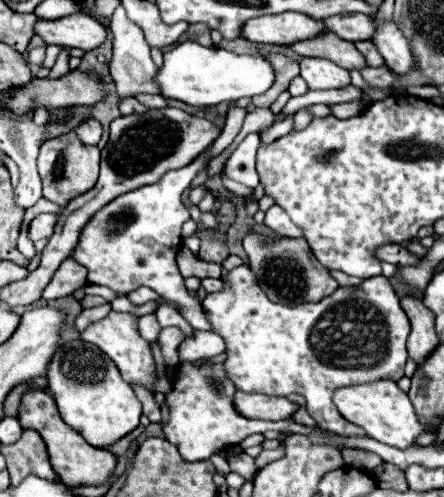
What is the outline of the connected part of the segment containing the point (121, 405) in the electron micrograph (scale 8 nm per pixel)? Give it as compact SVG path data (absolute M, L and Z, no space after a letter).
M82 339L68 341L58 347L48 365L48 387L54 391L62 419L94 447L108 449L140 423L142 407L134 389L120 379L120 371L112 367L108 355Z

